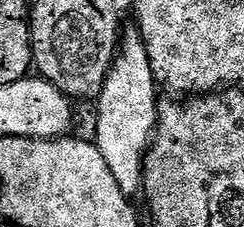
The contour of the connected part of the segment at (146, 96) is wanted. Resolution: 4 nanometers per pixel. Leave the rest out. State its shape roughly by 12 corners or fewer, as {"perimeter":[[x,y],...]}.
{"perimeter":[[124,29],[93,141],[128,196],[143,188],[157,83]]}

